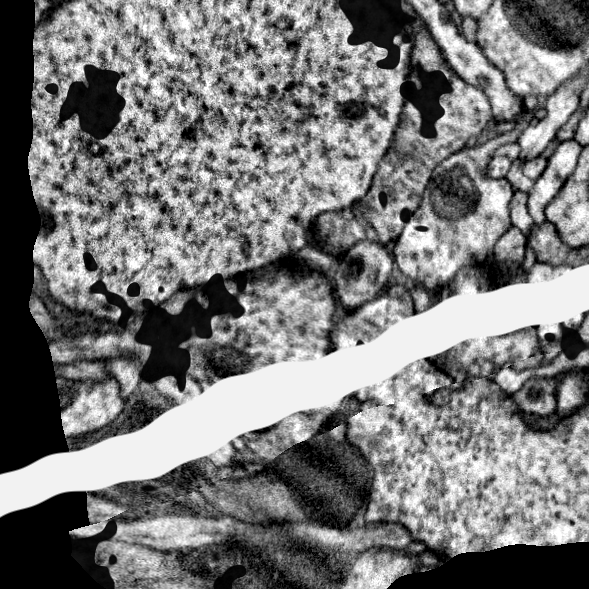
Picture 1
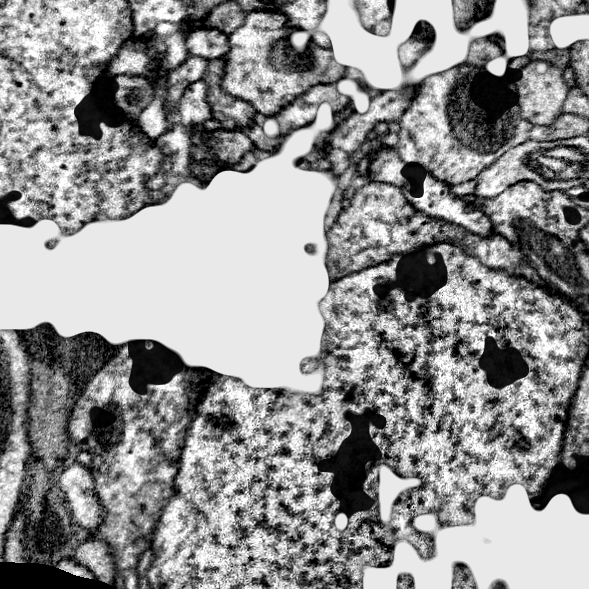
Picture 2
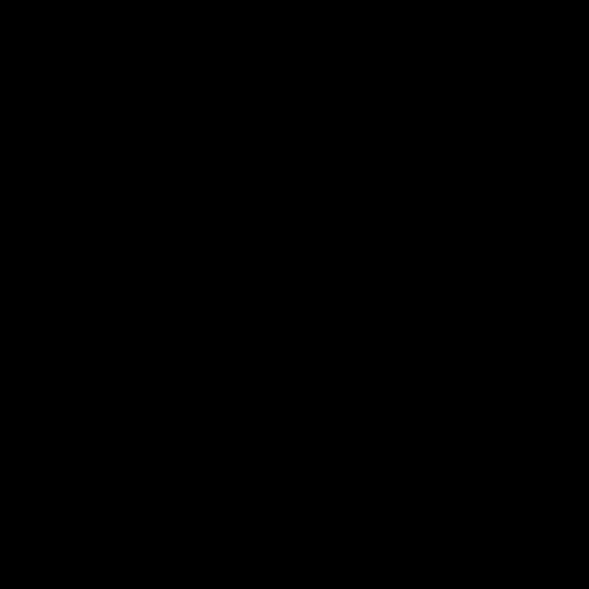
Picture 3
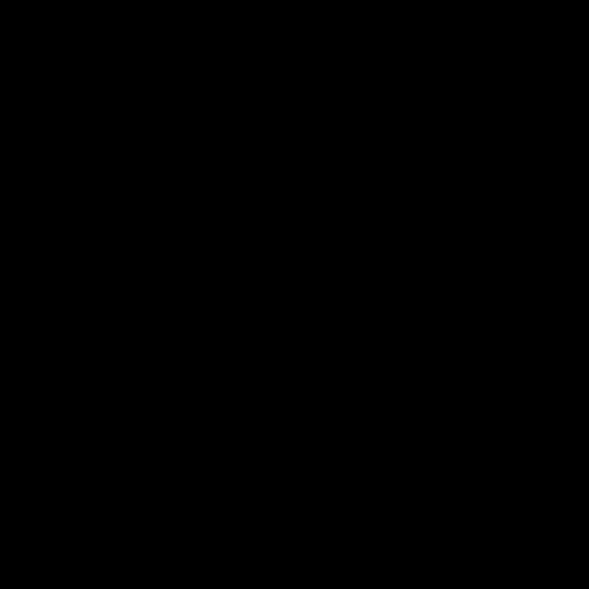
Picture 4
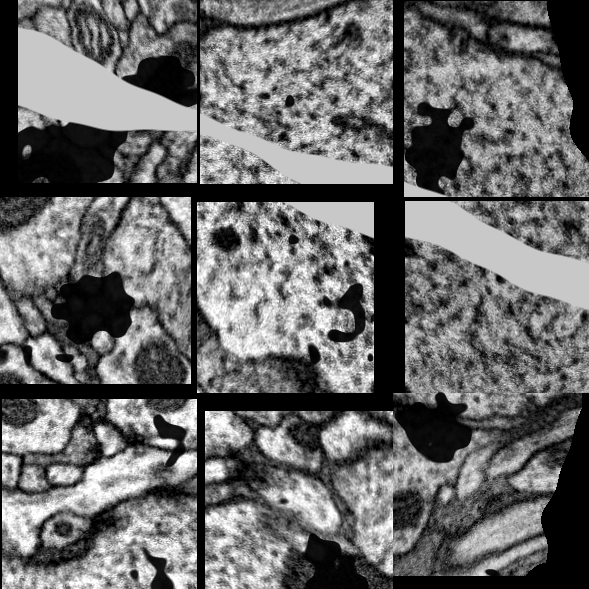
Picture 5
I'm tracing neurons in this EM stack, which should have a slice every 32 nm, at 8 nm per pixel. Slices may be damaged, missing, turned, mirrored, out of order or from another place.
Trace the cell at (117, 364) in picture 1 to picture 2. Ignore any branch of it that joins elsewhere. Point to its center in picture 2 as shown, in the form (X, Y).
(94, 555)

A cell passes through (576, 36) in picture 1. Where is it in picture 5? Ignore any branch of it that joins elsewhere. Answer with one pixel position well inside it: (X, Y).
(27, 208)

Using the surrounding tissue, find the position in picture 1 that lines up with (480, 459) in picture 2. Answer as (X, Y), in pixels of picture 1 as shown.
(201, 9)

